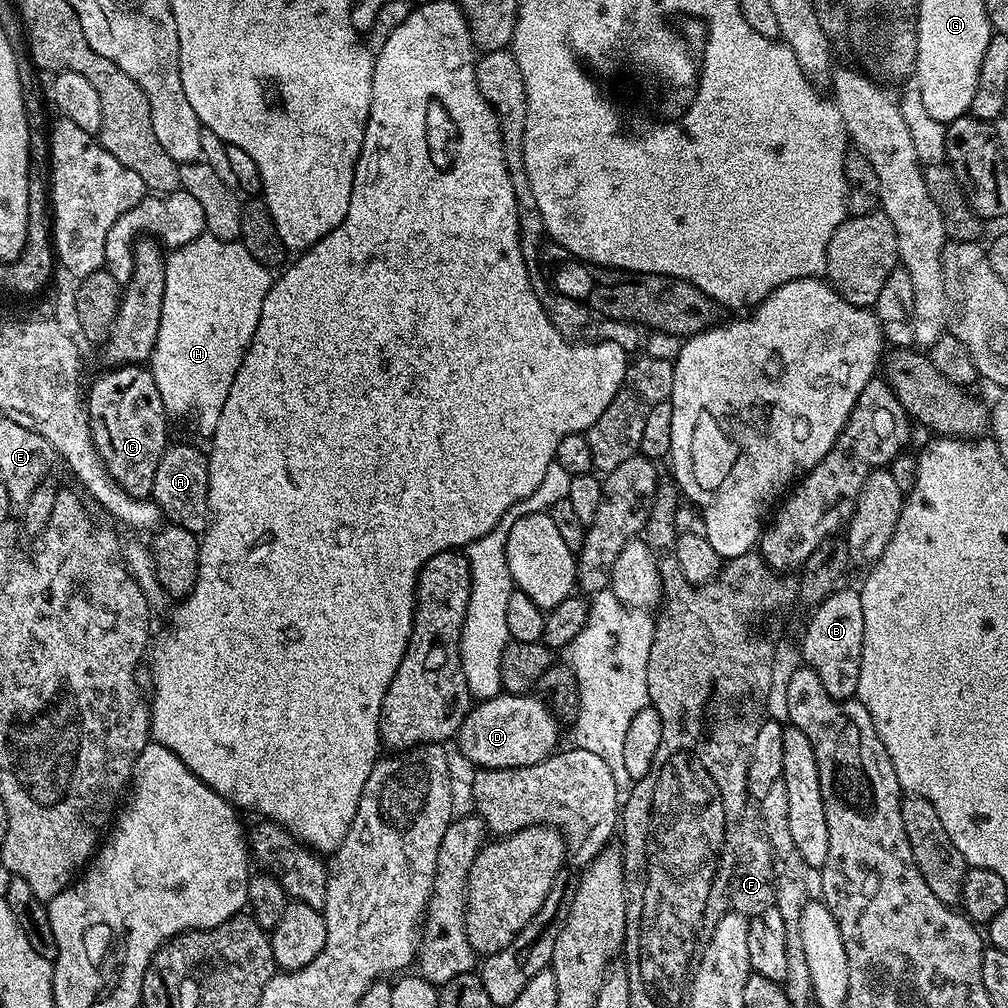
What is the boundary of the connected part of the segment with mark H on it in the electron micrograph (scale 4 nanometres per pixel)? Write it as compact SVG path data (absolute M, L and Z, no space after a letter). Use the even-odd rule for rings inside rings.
M211 234L194 238L186 246L175 249L165 259L164 269L166 286L162 294L162 318L158 322L158 338L150 357L154 386L158 386L158 394L162 394L169 417L189 416L204 438L210 438L218 426L222 406L226 406L230 386L254 338L254 330L258 330L262 302L266 302L266 294L272 289L274 276L244 249L243 244L219 240Z

